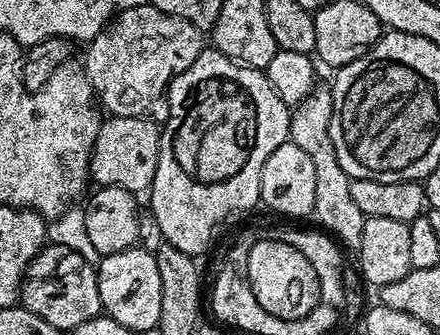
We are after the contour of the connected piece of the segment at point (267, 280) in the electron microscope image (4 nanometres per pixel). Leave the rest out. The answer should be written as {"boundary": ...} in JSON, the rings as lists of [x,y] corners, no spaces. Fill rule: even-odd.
{"boundary":[[[257,241],[247,255],[247,271],[259,307],[279,319],[303,319],[321,300],[314,268],[306,256],[289,243]]]}

